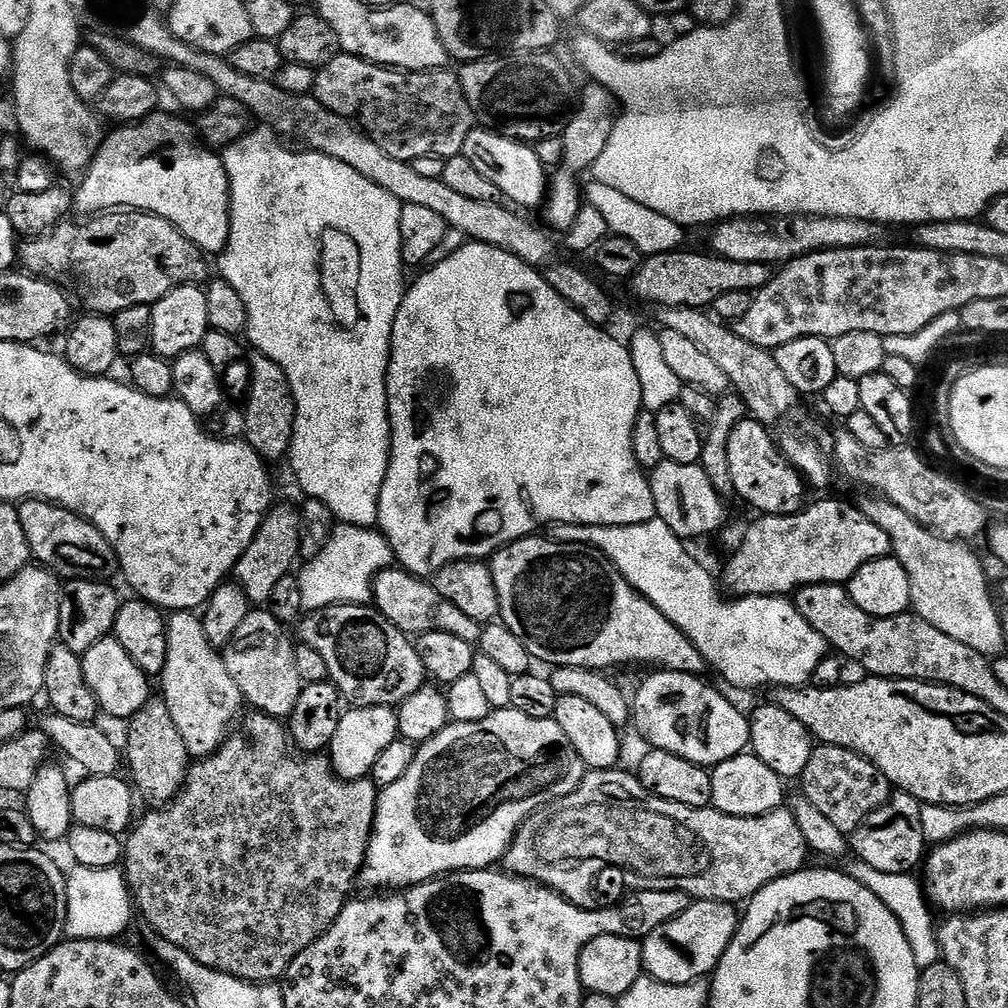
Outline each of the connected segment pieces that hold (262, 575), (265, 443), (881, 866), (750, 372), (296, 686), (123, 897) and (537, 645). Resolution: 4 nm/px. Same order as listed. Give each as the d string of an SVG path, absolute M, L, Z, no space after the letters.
M279 504L268 509L264 521L260 523L258 534L254 534L254 542L246 546L234 569L235 583L239 584L249 601L256 606L267 605L274 586L278 586L279 580L293 571L292 563L297 563L300 555L301 513Z
M253 351L247 357L252 367L252 385L248 388L248 405L242 409L244 417L243 439L265 461L280 460L289 455L296 421L296 404L292 401L290 382L286 374L282 374L282 366L262 353Z
M899 790L893 791L892 796L858 830L850 834L850 848L854 853L855 859L859 863L870 866L874 870L882 870L882 874L912 874L921 867L922 861L926 856L926 845L922 834L922 805L919 800L914 799L908 792Z
M674 306L660 308L658 314L661 329L675 330L677 334L682 334L682 338L694 342L698 350L704 351L722 369L722 374L728 376L735 395L741 396L746 402L751 419L758 420L765 426L773 426L772 424L779 425L795 413L792 411L795 410L796 403L802 400L801 393L790 386L790 381L786 374L782 374L775 355L769 349L754 346L746 342L746 338L738 338L735 327L717 320L703 308Z
M267 610L249 611L248 617L238 626L234 633L234 638L224 645L222 655L226 662L226 670L230 670L230 678L238 682L238 690L243 694L245 701L255 711L265 712L268 716L277 718L287 718L294 710L294 702L298 702L298 694L302 687L302 682L298 678L298 666L294 663L294 650L296 644L287 636L285 625L279 624Z
M73 867L73 872L67 873L68 882L68 913L64 934L70 940L116 940L132 924L134 916L134 901L128 891L128 882L119 867L114 868L81 868Z
M533 534L524 537L523 540L516 540L512 544L507 544L505 548L499 548L492 557L490 557L490 567L494 574L494 590L498 590L498 606L500 607L499 619L526 646L526 650L532 656L533 661L540 660L547 666L557 668L591 668L593 670L612 670L608 668L620 668L623 664L656 664L657 669L670 672L685 672L691 676L703 677L706 672L706 665L702 654L690 642L690 638L678 626L670 622L641 594L615 566L608 561L603 552L587 547L583 544L561 544L560 541L551 538L543 540L540 534Z

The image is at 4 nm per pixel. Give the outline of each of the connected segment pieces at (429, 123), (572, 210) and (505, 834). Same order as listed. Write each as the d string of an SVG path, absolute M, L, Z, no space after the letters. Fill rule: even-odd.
M341 54L317 71L314 95L322 106L352 121L371 140L378 142L390 158L399 160L459 156L474 130L472 107L462 90L459 75L452 70L405 72Z
M589 83L585 90L584 97L579 97L578 107L572 113L572 121L564 130L564 155L563 167L555 173L552 185L548 188L548 205L544 208L544 216L548 219L549 229L557 228L560 234L567 233L571 228L574 218L578 218L582 207L582 184L576 181L576 172L572 168L591 169L596 163L599 155L606 148L606 142L610 140L613 121L618 115L618 104L611 93L598 83ZM552 227L552 228L551 228Z
M510 707L495 709L478 722L450 722L441 732L434 734L434 738L430 738L425 744L417 747L414 762L410 762L410 770L406 770L406 774L402 774L402 778L398 778L398 782L394 782L394 786L379 789L372 837L368 843L364 865L360 867L359 883L365 884L368 890L403 890L427 880L434 880L438 876L447 876L450 872L491 869L503 861L520 825L528 817L534 815L539 808L570 795L581 784L585 775L586 769L582 758L578 758L578 750L574 750L574 746L570 746L570 738L566 738L566 734L562 734L562 726L558 726L555 719L530 718L530 714L522 714L522 710Z

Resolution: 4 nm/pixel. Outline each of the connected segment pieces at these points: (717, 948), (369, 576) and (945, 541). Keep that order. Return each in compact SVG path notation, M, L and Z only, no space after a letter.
M717 900L689 903L688 908L678 914L678 918L658 926L658 930L643 937L644 972L658 982L667 984L695 984L697 980L711 977L720 965L722 954L726 954L741 919L735 904Z
M337 523L322 551L298 572L304 612L317 612L335 604L367 605L372 599L373 580L393 564L392 547L383 532Z
M875 498L862 504L862 511L874 526L882 526L892 543L892 552L896 560L902 562L906 570L906 578L910 578L910 598L912 599L911 611L920 616L930 626L938 626L942 634L950 634L962 646L970 646L970 650L978 650L978 654L989 658L995 658L1005 651L1006 637L1002 634L1002 622L998 608L992 605L992 592L988 589L988 576L984 573L984 564L971 552L969 545L964 542L957 542L942 536L931 528L924 527L906 510L894 506L888 500Z

